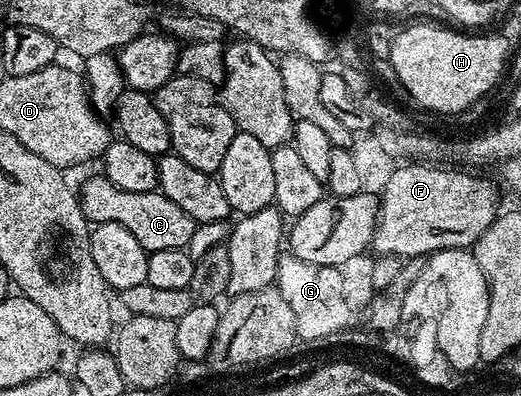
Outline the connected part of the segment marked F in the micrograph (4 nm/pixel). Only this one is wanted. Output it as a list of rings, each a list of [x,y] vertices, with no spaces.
[[[402,164],[389,177],[386,187],[380,193],[378,223],[374,229],[372,250],[378,256],[393,256],[410,259],[429,256],[438,250],[465,250],[473,247],[480,236],[493,224],[500,213],[498,207],[499,187],[465,174],[465,169],[441,170],[438,164]]]

